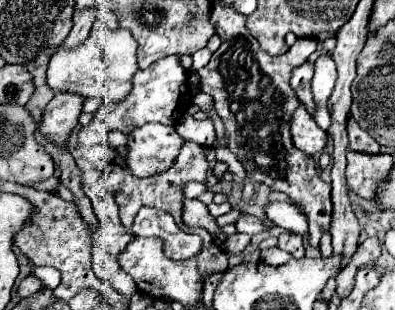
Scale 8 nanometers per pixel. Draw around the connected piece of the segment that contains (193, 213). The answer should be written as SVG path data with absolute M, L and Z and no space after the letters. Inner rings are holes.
M185 199L183 201L183 223L187 227L203 227L207 231L213 231L213 241L217 247L223 245L223 241L227 239L225 233L217 227L215 219L211 217L209 209L205 203L201 203L199 199Z

